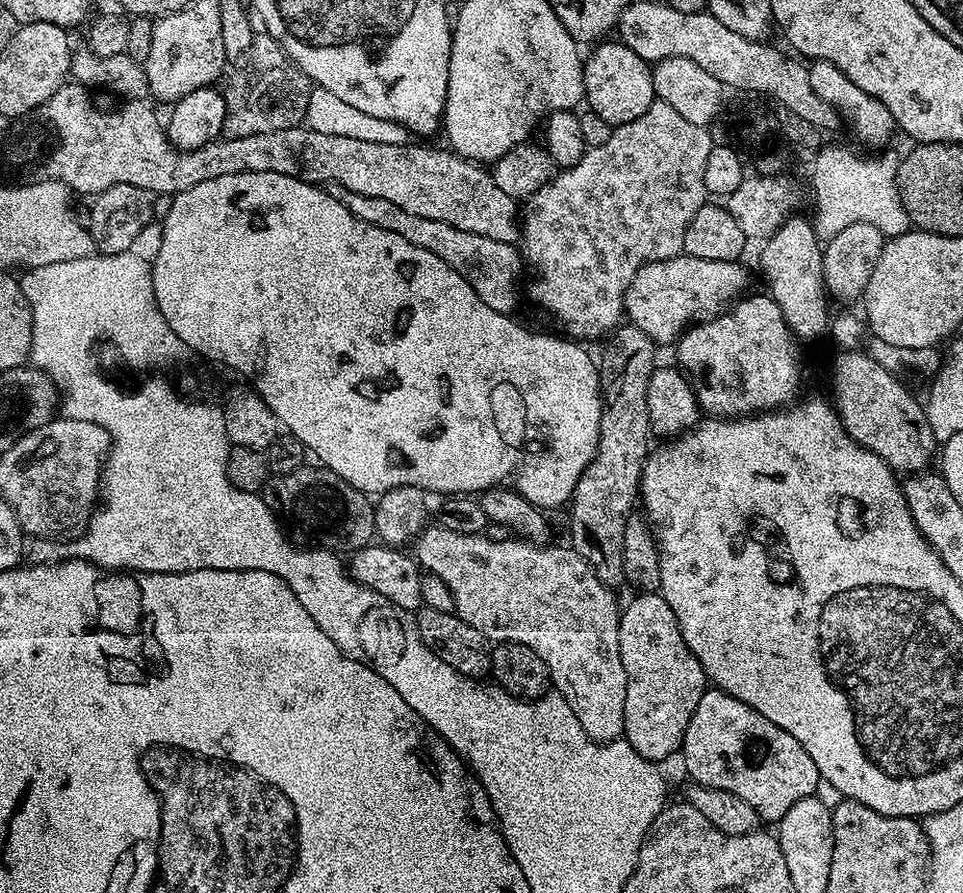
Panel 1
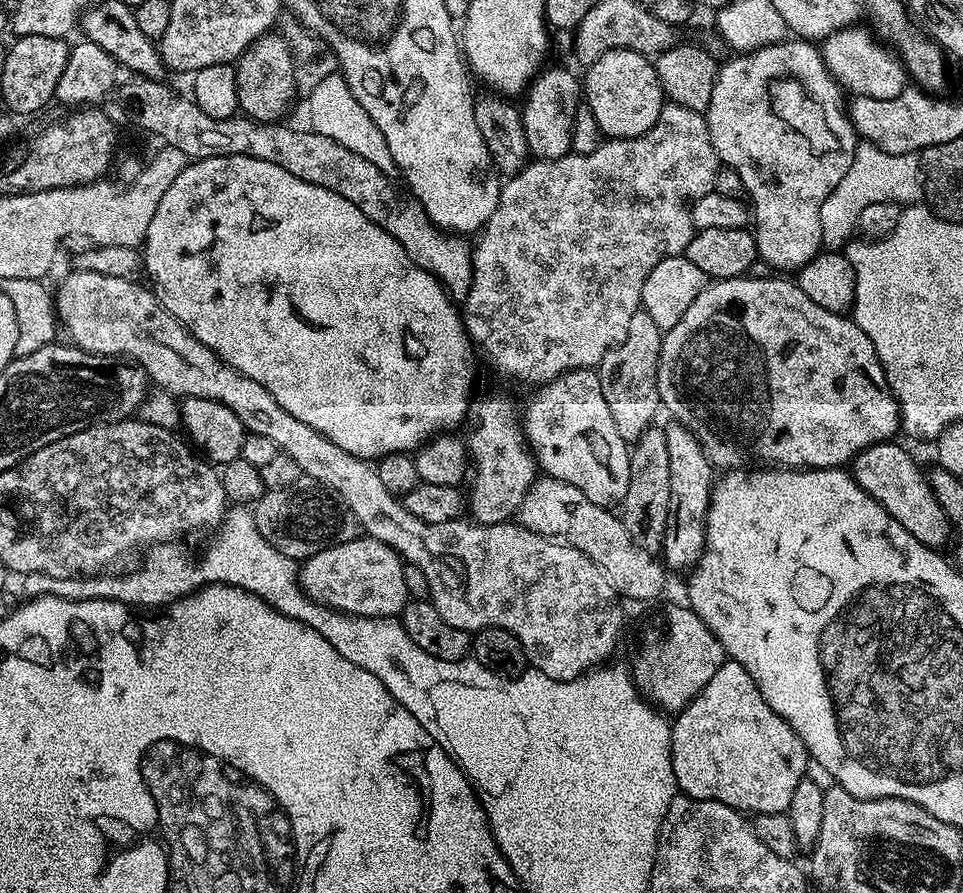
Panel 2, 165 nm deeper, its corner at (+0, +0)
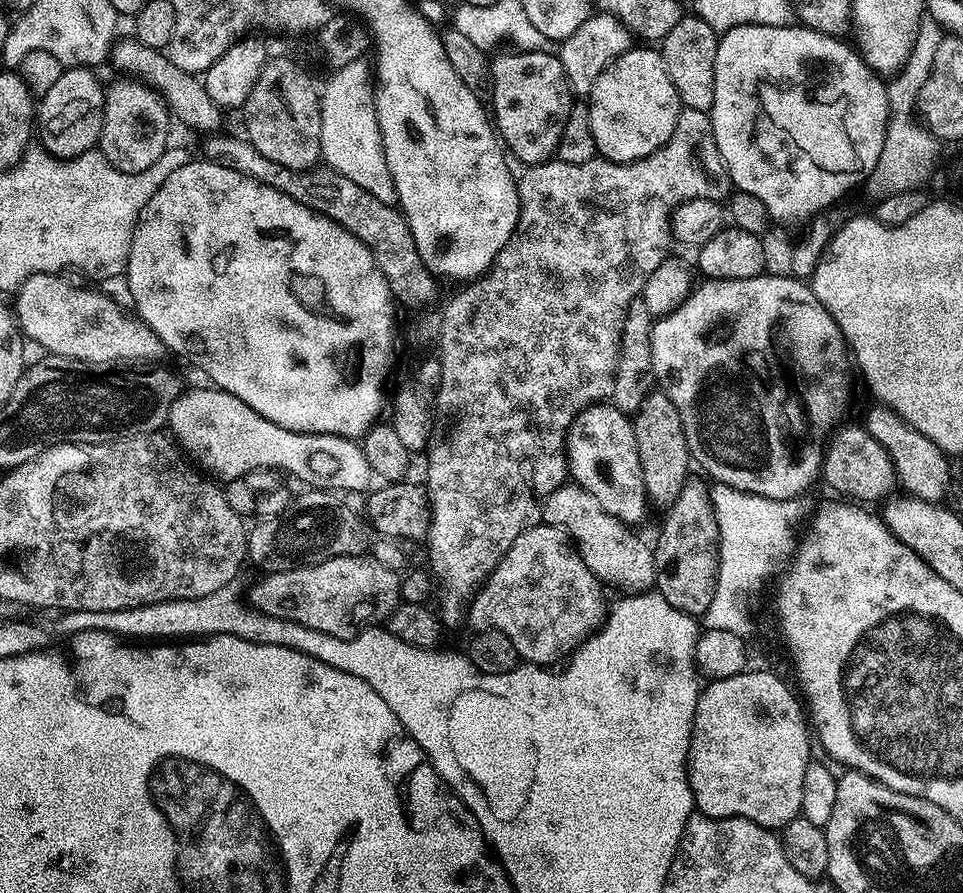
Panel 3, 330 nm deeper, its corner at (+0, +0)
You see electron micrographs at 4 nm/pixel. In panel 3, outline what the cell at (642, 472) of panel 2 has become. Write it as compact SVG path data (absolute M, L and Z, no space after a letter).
M653 390L631 417L631 422L642 466L642 478L648 488L648 495L655 503L657 500L661 506L670 505L676 501L678 494L682 494L684 485L690 479L688 473L690 453L686 434L682 430L682 418L674 402L670 402L665 392Z

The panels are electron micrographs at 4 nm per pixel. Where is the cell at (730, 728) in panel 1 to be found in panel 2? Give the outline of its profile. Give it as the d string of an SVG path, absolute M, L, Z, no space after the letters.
M725 659L724 664L718 666L717 672L714 673L714 678L710 678L710 682L706 682L703 690L679 712L675 719L671 721L671 725L674 778L676 779L677 789L683 795L692 796L696 800L717 800L745 814L787 813L790 806L790 798L794 798L794 790L798 787L798 782L802 782L806 778L807 772L804 771L807 770L808 764L810 765L810 757L804 748L803 742L798 738L798 734L794 734L794 730L787 722L770 708L766 698L762 698L762 690L758 690L754 678L750 678L750 674L746 674L746 666L742 666L737 660Z

